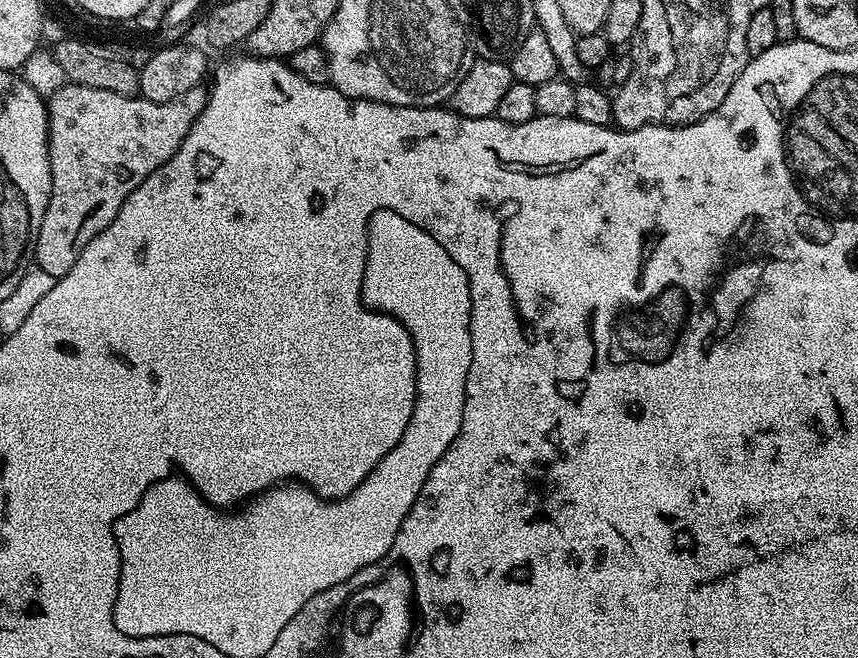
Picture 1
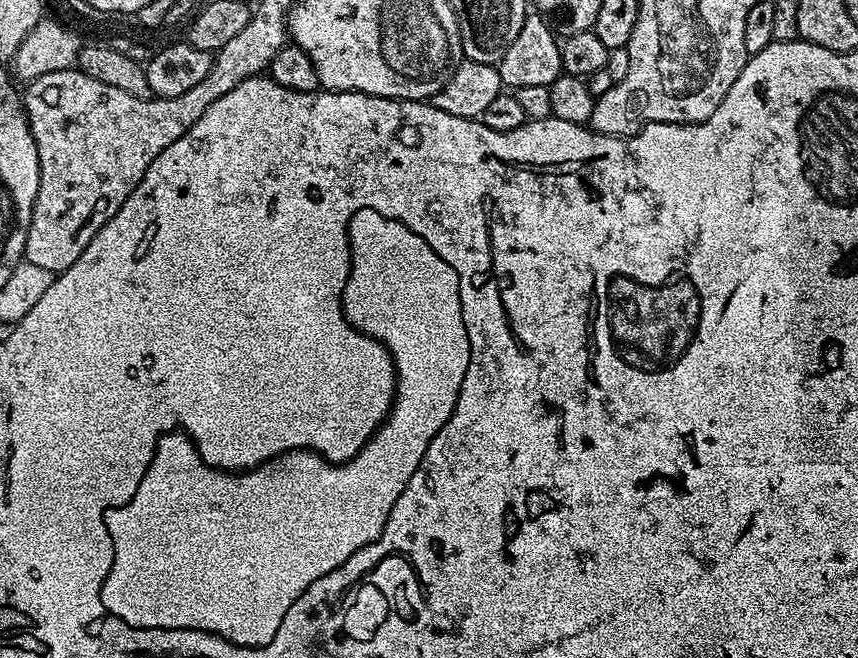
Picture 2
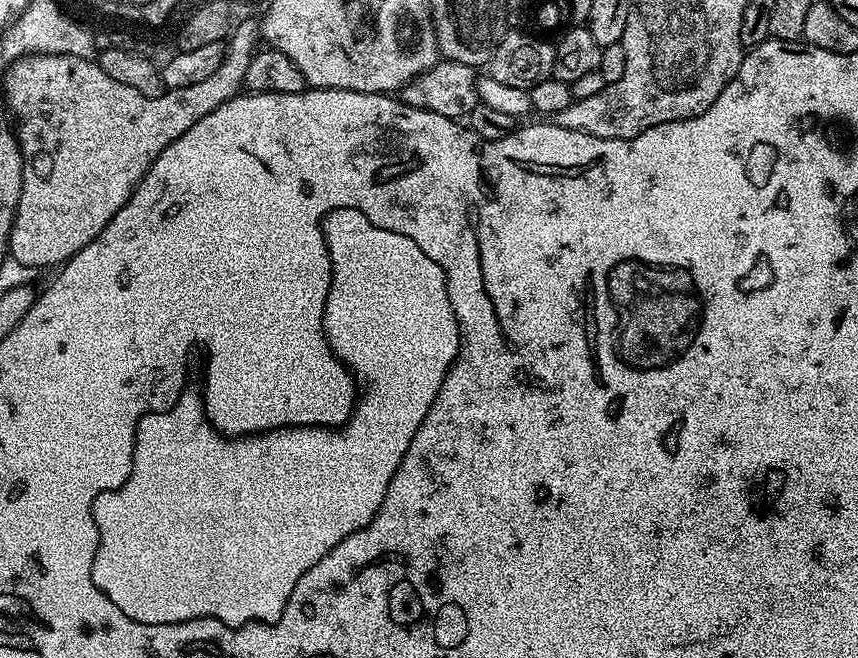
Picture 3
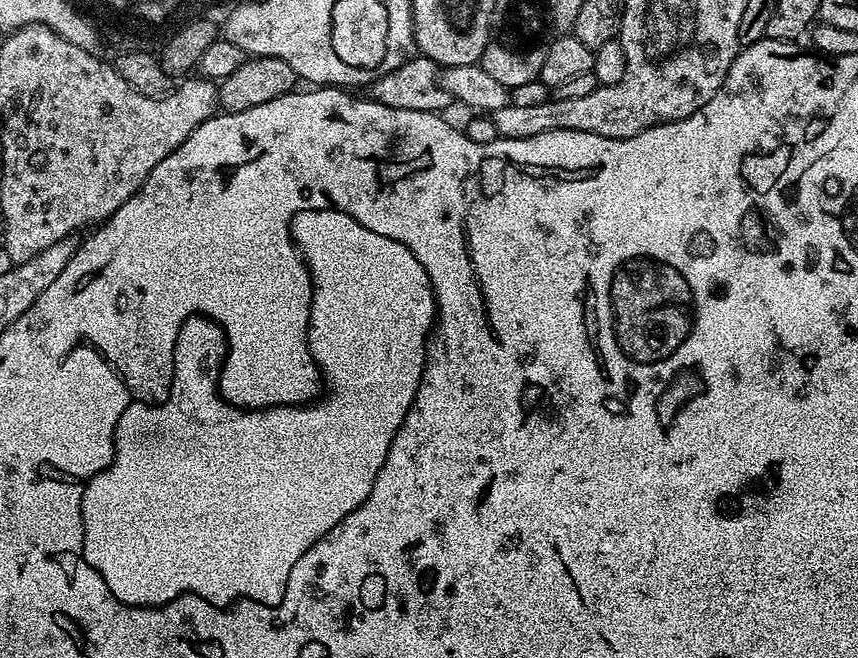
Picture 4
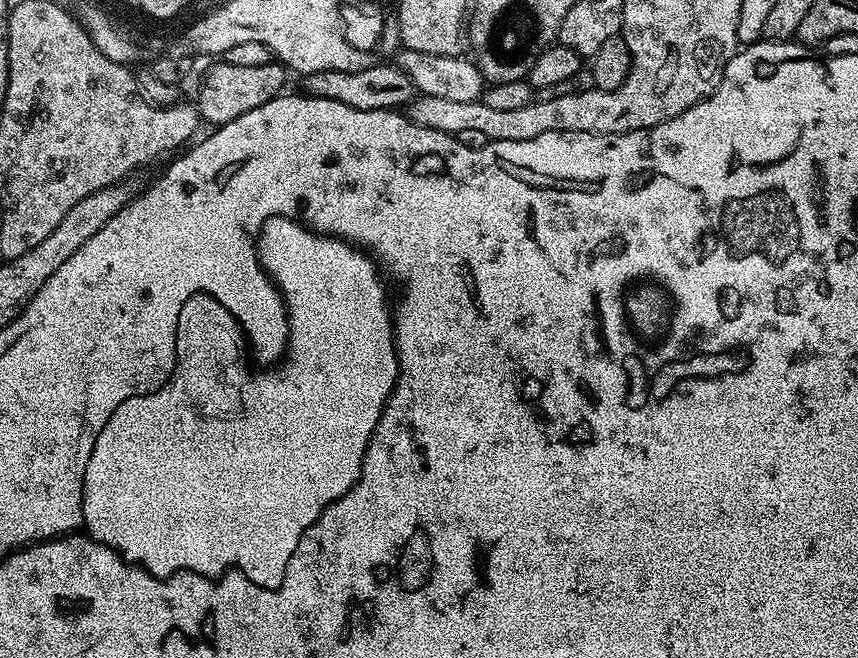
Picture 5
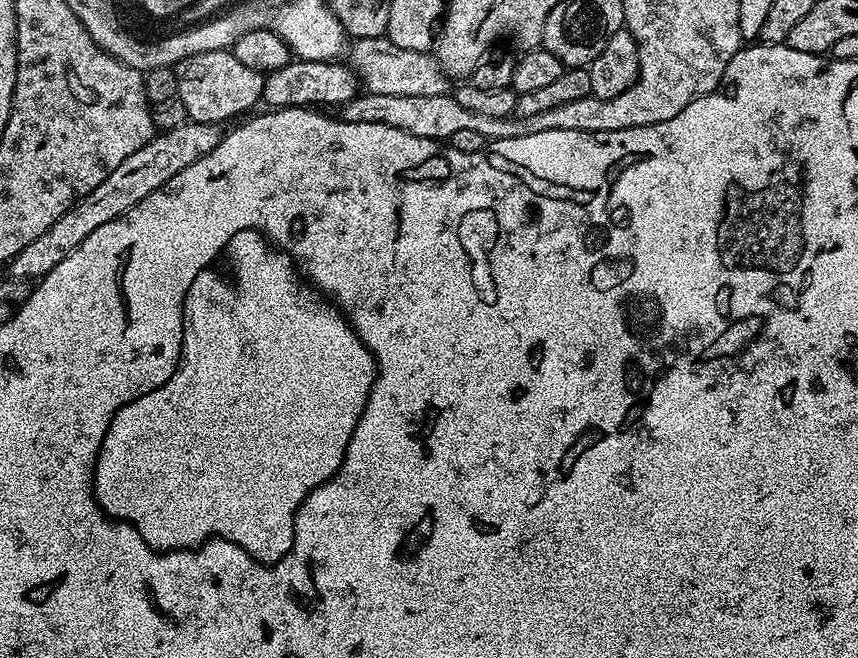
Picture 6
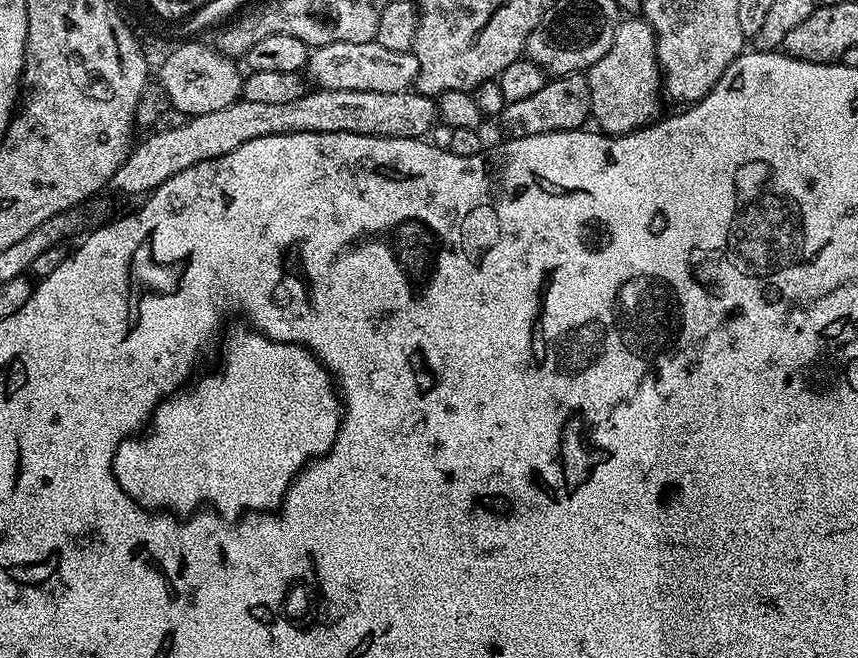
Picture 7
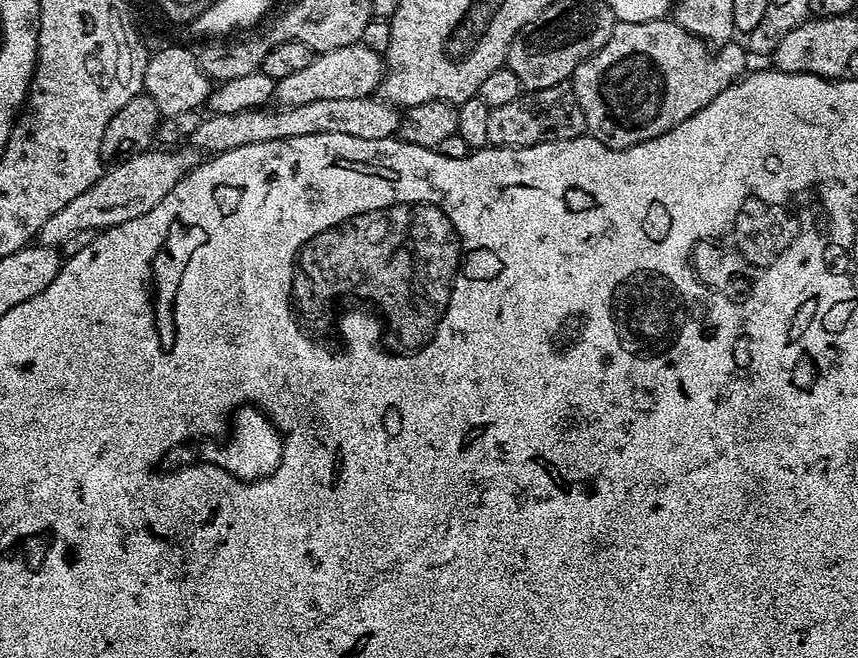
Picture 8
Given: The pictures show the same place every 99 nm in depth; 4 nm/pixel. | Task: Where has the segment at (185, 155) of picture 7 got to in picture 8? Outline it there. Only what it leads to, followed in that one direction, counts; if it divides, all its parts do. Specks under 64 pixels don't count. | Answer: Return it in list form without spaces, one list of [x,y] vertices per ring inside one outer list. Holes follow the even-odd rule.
[[[376,94],[362,98],[318,98],[318,102],[306,102],[306,106],[265,106],[241,113],[212,114],[201,119],[190,140],[197,149],[205,148],[208,154],[250,146],[254,142],[302,138],[306,134],[350,134],[350,138],[391,140],[400,131],[401,115],[401,109]]]

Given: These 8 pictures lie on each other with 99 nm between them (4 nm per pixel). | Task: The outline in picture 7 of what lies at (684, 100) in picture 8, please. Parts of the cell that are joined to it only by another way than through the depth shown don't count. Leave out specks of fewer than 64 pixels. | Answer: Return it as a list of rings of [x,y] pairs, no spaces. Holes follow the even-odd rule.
[[[636,18],[621,19],[610,50],[586,72],[592,99],[591,119],[594,124],[596,120],[599,131],[610,136],[624,136],[638,128],[647,128],[661,115],[662,73],[656,61],[656,36],[647,20],[632,19]]]

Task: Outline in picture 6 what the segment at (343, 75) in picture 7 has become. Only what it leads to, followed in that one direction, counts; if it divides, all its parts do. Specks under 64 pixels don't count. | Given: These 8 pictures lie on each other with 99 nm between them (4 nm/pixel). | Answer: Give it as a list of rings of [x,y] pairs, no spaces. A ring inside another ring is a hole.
[[[384,36],[353,39],[346,52],[346,64],[356,75],[364,92],[410,94],[414,98],[449,95],[450,77],[440,68],[435,55],[418,50],[402,50]]]

